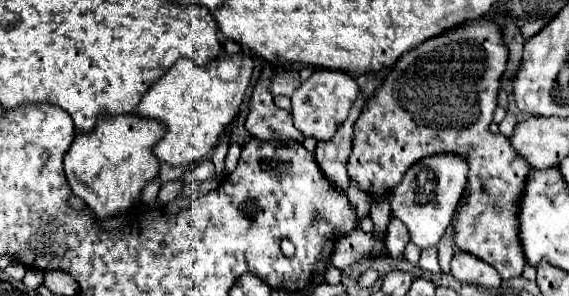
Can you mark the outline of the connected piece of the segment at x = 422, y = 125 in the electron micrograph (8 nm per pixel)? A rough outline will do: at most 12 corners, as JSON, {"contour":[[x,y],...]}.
{"contour":[[491,16],[395,62],[355,122],[349,176],[385,196],[413,162],[469,162],[459,250],[525,264],[531,170],[491,134],[509,50]]}

